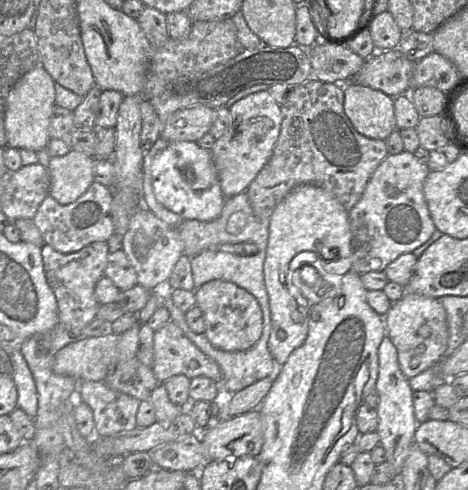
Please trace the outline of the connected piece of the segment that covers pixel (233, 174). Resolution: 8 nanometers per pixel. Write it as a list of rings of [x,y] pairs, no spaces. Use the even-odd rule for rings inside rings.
[[[267,90],[250,94],[237,101],[229,108],[229,112],[228,129],[216,139],[211,150],[220,188],[226,199],[246,191],[269,161],[279,138],[282,123],[281,107]]]

